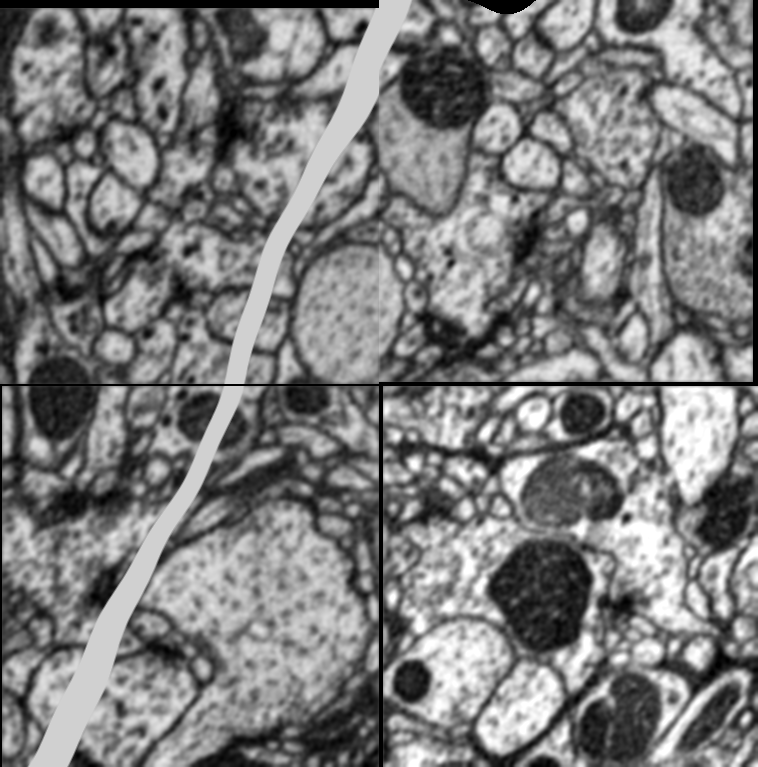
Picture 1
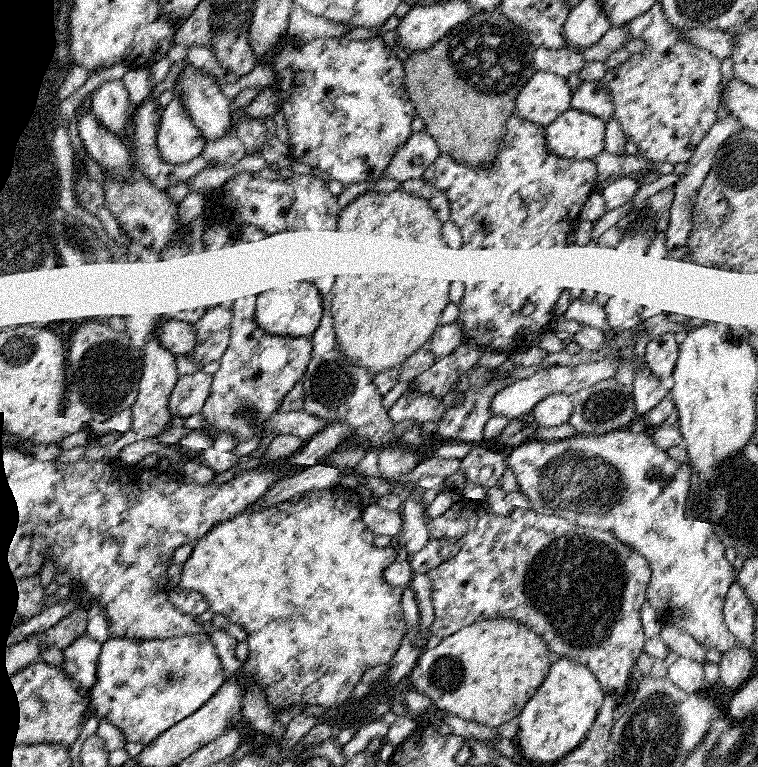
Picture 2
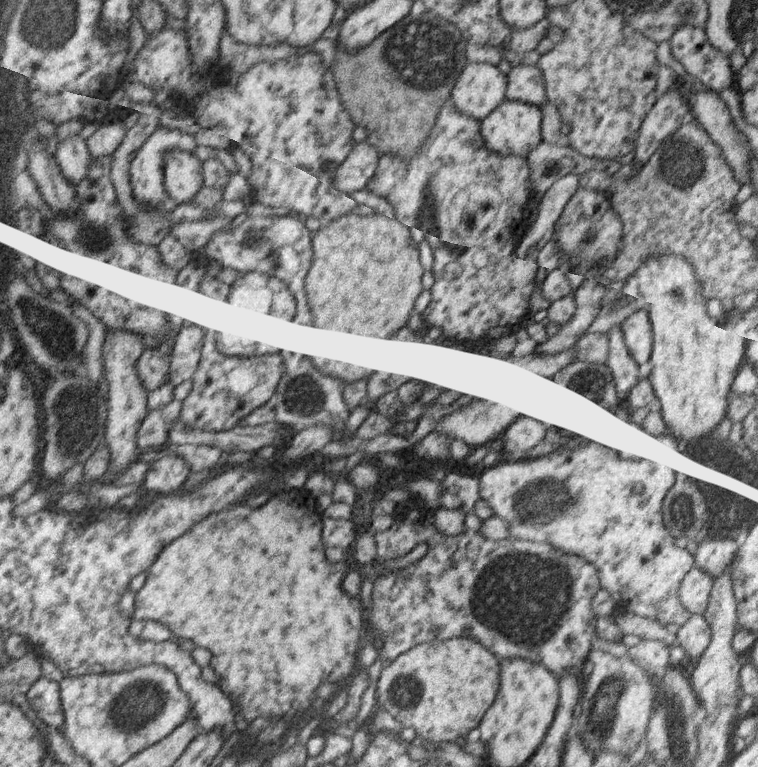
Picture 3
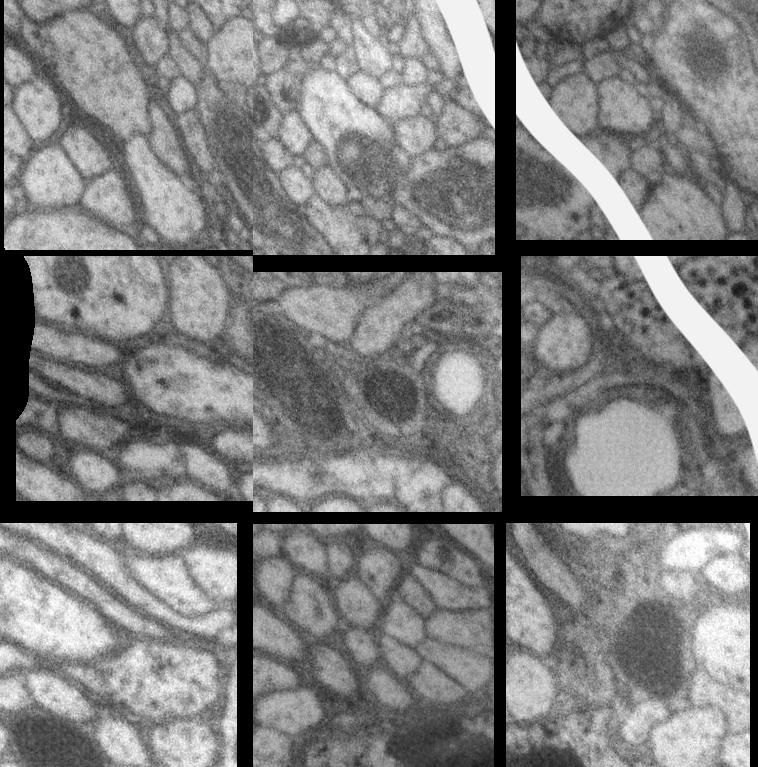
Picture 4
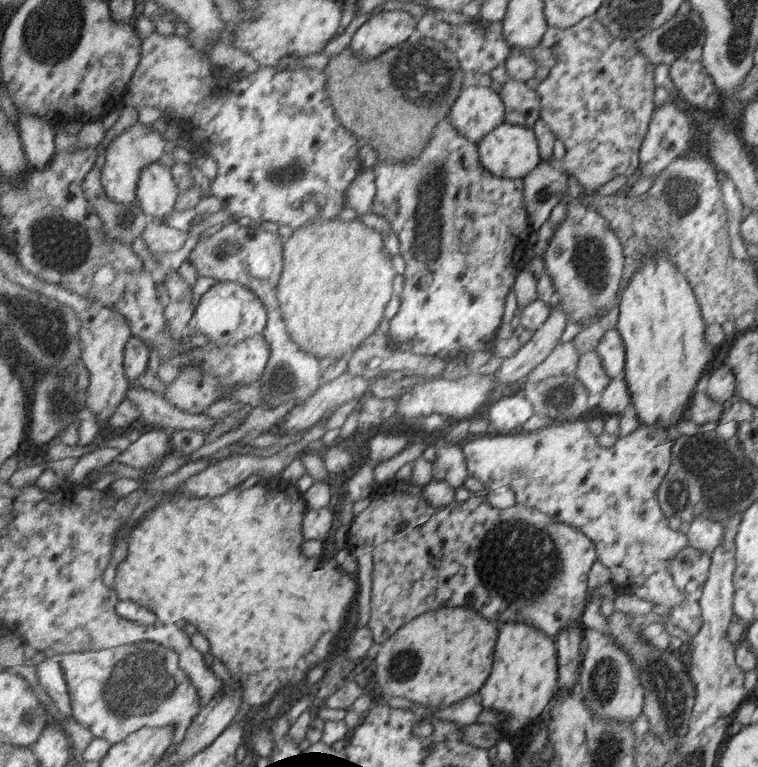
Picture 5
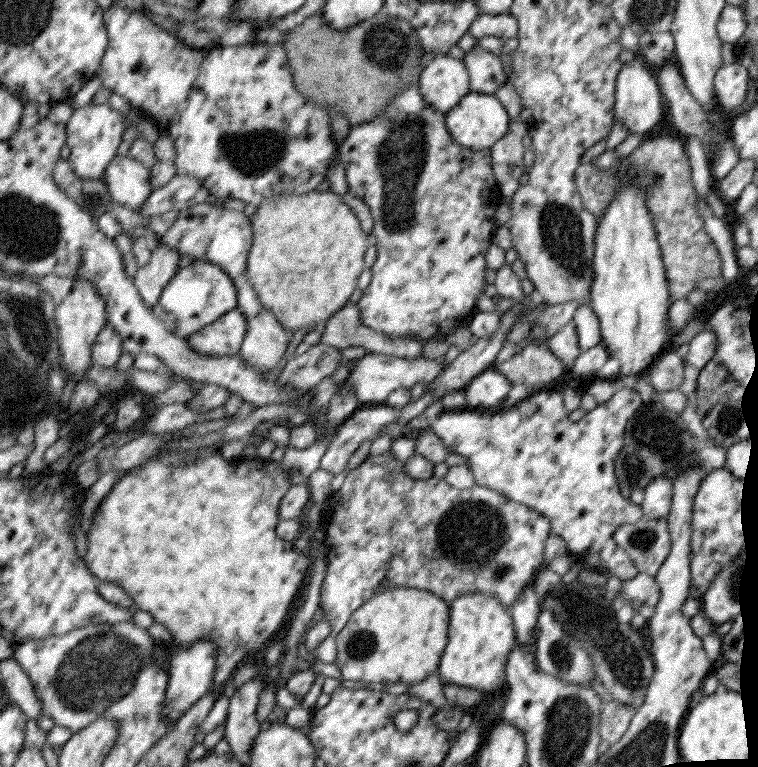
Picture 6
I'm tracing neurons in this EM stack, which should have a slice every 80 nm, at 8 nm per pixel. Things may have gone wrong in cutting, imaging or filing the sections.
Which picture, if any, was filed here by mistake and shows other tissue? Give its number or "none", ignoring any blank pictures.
4

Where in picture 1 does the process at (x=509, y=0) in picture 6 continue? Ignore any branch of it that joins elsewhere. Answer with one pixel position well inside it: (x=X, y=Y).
(x=530, y=56)

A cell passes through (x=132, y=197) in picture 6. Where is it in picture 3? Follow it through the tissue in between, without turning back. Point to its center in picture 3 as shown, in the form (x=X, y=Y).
(x=184, y=178)

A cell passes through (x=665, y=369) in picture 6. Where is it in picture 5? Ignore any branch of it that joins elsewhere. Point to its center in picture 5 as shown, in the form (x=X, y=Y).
(x=702, y=410)

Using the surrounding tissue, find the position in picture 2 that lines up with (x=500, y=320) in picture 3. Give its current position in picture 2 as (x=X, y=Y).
(x=524, y=334)

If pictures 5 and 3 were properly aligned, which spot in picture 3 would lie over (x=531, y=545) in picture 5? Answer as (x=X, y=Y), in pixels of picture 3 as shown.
(x=528, y=575)

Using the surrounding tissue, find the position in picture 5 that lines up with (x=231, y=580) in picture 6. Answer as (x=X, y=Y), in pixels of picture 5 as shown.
(x=273, y=595)

